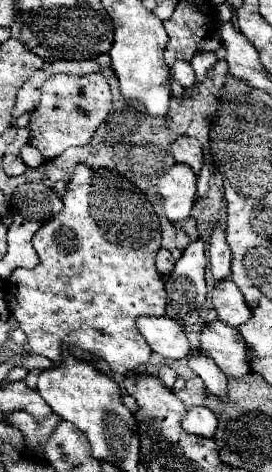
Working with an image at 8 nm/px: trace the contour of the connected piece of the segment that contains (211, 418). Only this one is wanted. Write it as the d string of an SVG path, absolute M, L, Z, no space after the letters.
M190 407L182 419L182 429L190 435L212 437L216 431L216 415L208 407Z

